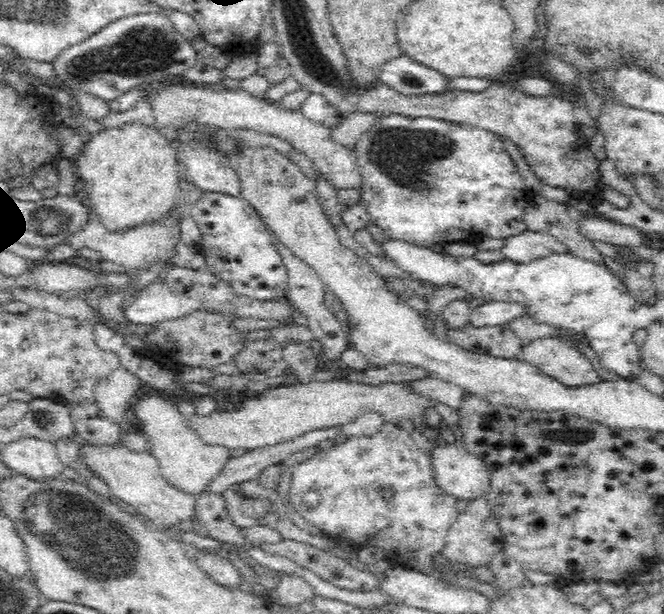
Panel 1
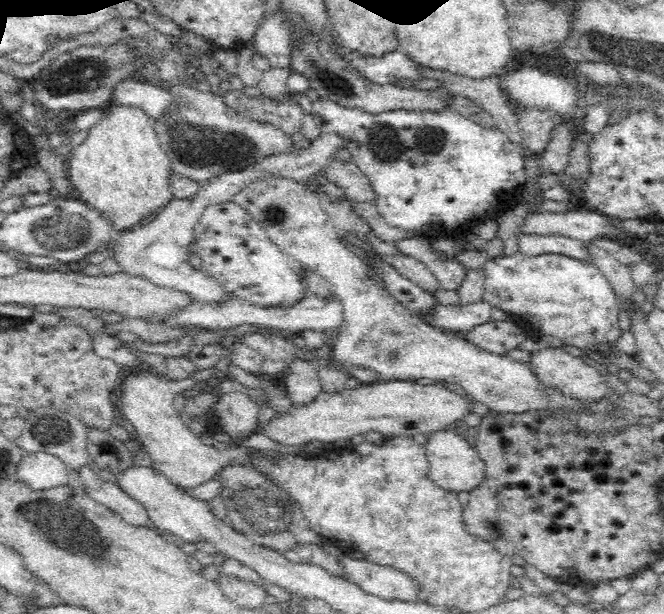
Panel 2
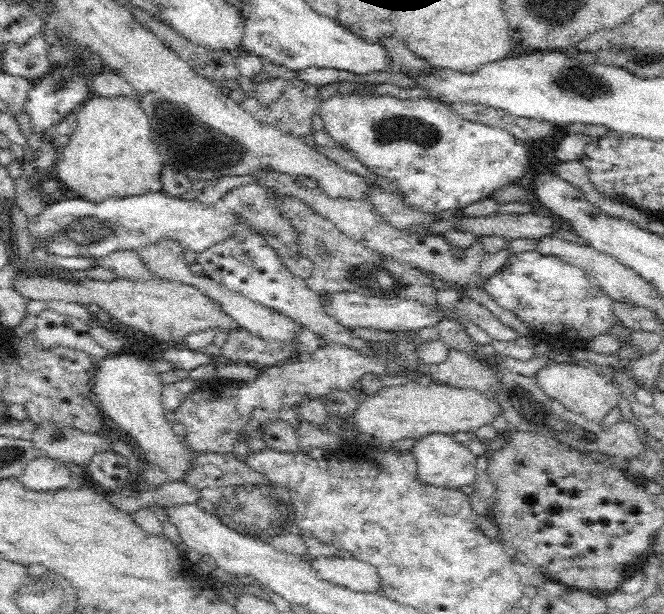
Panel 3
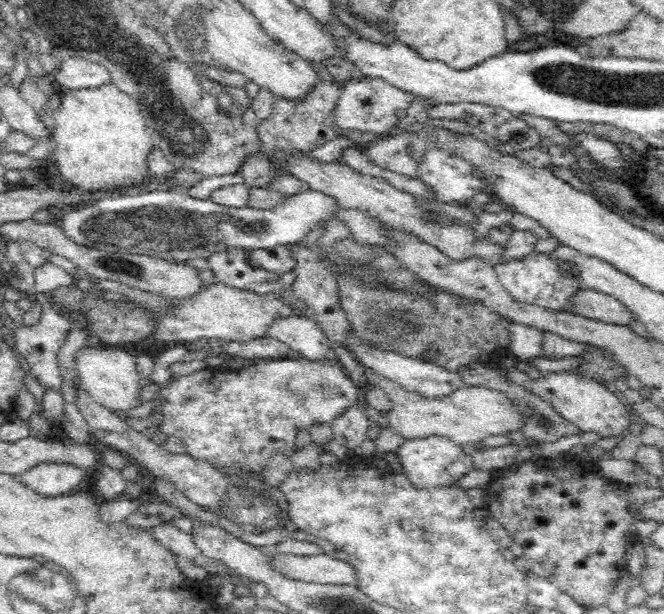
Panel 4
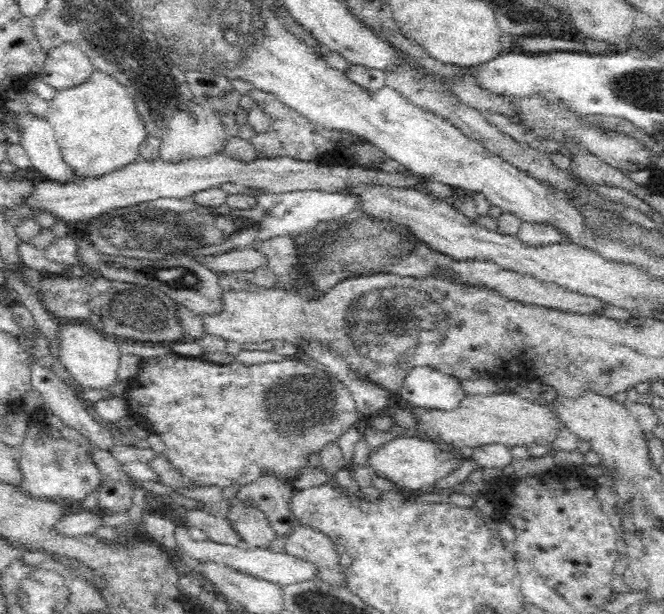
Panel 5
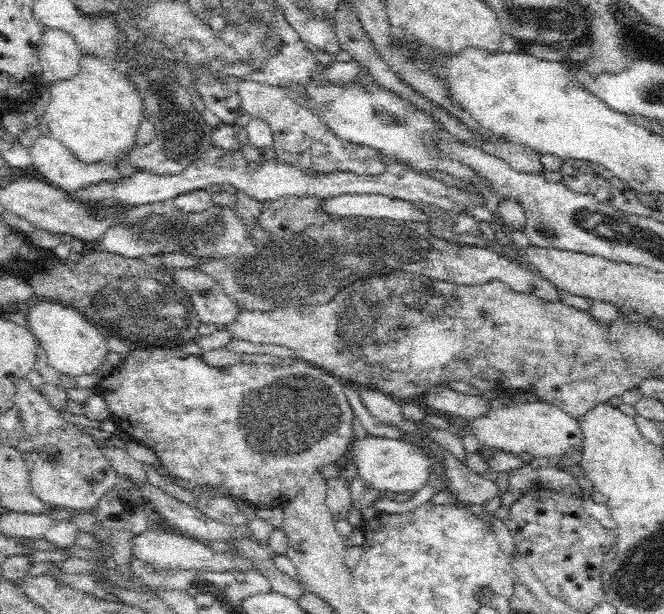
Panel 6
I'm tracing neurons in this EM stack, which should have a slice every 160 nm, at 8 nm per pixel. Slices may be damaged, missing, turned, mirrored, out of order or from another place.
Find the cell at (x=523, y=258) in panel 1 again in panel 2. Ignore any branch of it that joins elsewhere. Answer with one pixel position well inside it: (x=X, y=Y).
(x=527, y=244)

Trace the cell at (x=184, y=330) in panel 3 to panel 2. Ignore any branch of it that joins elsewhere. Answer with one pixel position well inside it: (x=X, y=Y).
(x=136, y=298)

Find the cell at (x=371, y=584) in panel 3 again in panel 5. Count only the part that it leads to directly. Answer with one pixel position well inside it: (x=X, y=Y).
(x=261, y=563)

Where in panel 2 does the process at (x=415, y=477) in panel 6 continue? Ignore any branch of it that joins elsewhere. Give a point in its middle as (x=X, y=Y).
(x=454, y=465)

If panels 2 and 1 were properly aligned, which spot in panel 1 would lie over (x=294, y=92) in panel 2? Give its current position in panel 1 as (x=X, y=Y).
(x=297, y=90)

